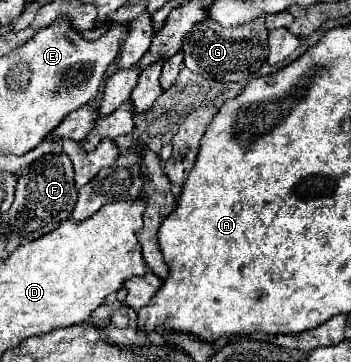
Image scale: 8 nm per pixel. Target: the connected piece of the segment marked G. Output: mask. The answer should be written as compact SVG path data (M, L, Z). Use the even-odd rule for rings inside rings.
M257 17L249 25L237 27L221 27L217 21L201 21L193 25L193 29L183 39L183 53L185 53L185 67L191 71L211 77L217 81L241 81L249 79L267 59L269 45L267 45L269 29L265 27L265 17Z

